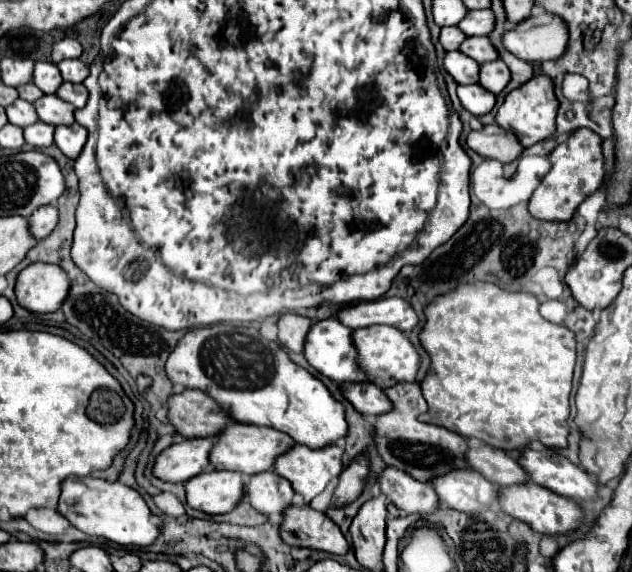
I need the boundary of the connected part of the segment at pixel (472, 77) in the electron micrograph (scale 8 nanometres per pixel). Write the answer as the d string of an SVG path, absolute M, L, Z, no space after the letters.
M453 51L445 55L445 69L459 85L479 83L479 63L461 51Z

